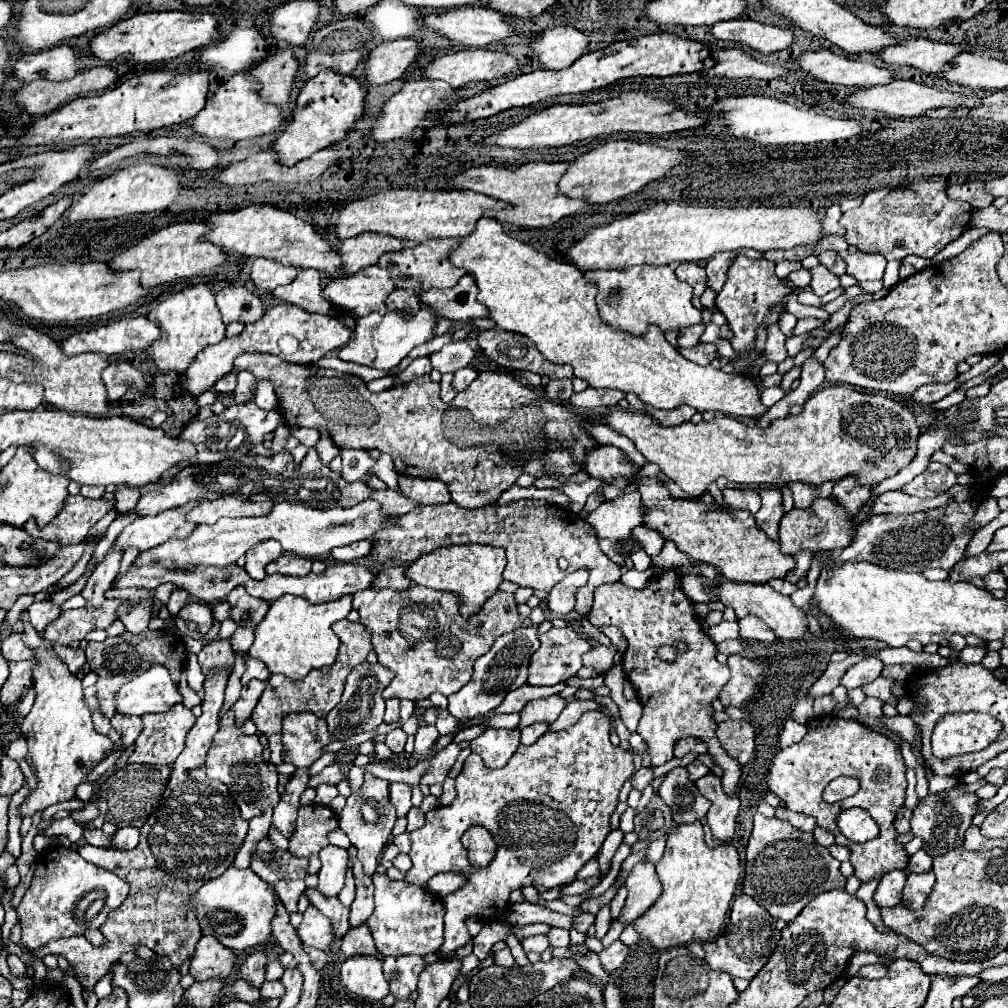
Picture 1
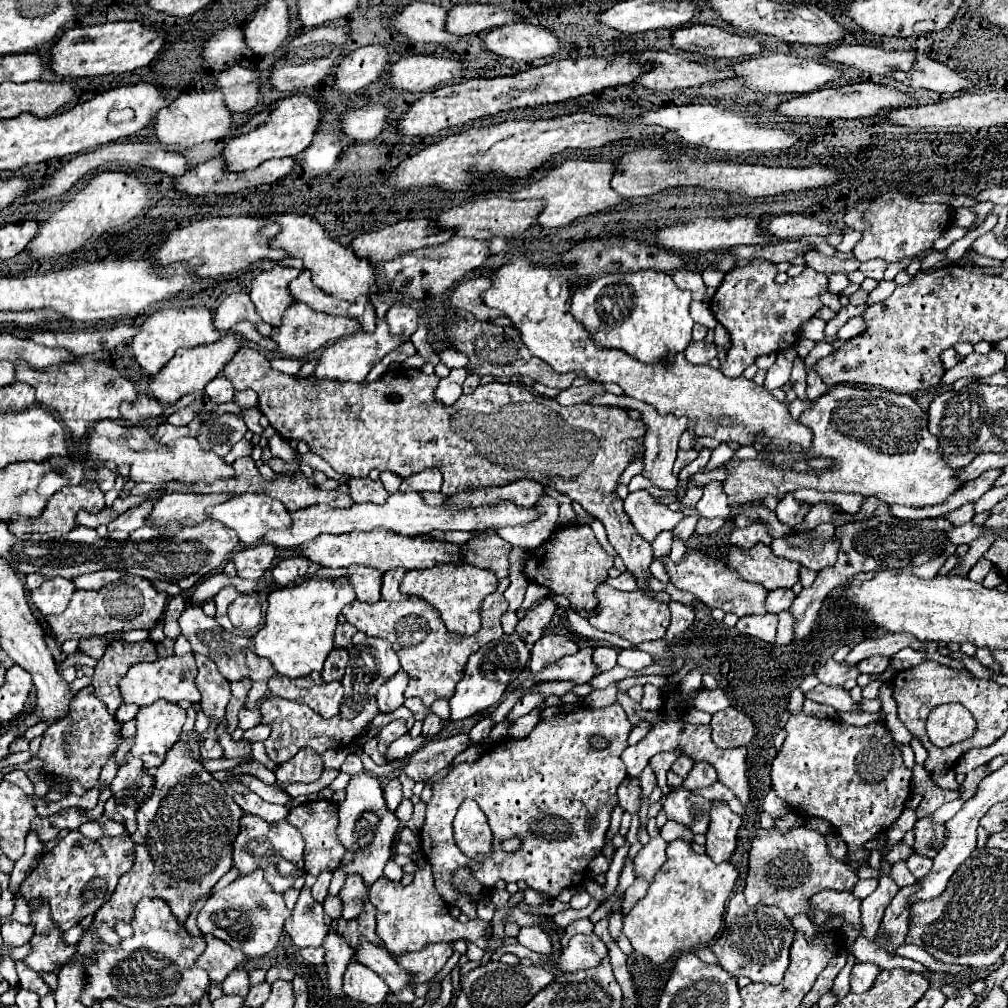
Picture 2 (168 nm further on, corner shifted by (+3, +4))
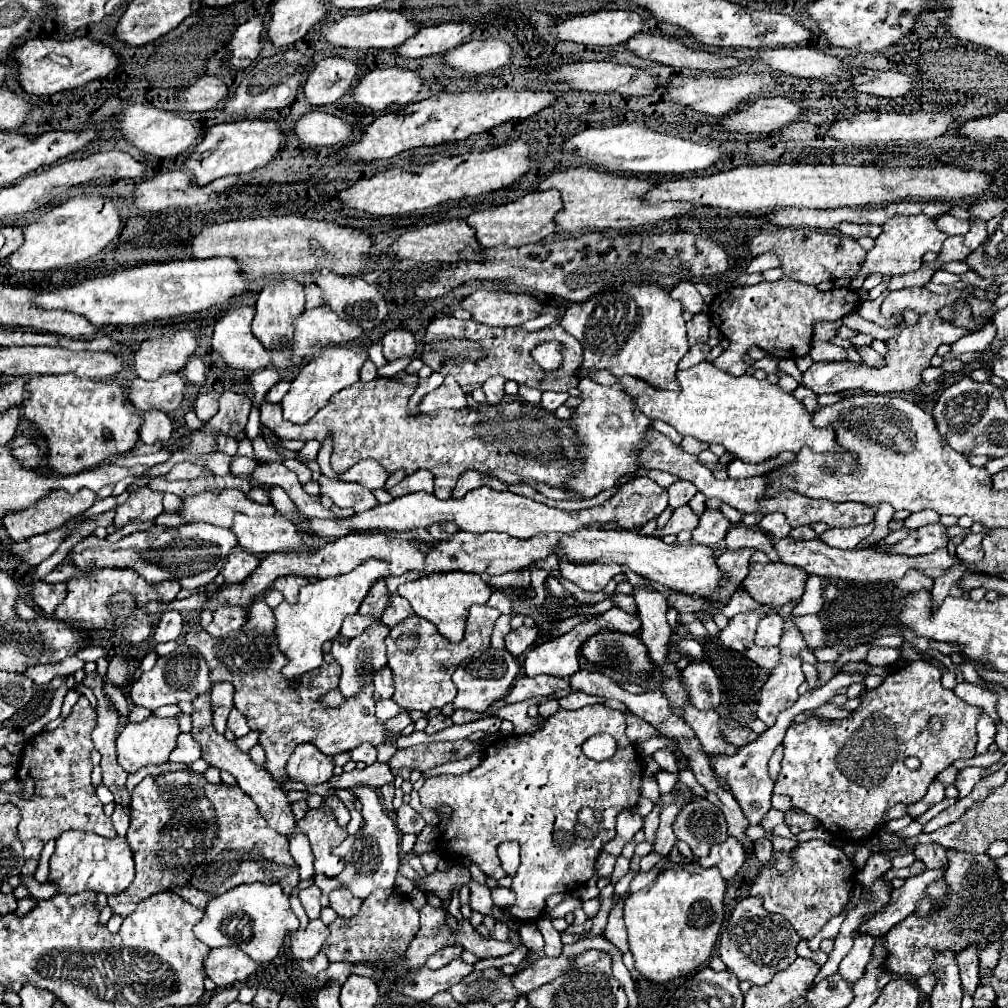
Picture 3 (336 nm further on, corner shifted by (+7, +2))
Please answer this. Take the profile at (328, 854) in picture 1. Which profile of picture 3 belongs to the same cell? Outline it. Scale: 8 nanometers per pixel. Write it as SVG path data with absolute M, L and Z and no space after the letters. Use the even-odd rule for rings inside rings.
M315 884L299 892L299 900L301 900L301 904L303 904L303 908L305 908L305 912L307 912L309 920L319 918L319 912L321 912L319 896L321 896L321 890L319 890Z

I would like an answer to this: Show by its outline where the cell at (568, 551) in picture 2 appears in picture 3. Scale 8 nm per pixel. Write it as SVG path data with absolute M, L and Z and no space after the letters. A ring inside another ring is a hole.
M565 560L559 562L559 572L563 578L575 582L581 590L599 592L607 586L607 582L617 574L627 574L625 566L607 566L607 564L569 564Z

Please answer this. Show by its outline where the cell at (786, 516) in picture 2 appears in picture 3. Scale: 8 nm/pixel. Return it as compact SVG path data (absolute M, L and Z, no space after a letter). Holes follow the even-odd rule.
M779 512L763 516L763 518L761 518L761 522L759 522L757 526L759 526L763 532L773 534L775 538L785 538L785 536L791 532L791 528L789 528L789 524L787 524L785 516L781 516Z

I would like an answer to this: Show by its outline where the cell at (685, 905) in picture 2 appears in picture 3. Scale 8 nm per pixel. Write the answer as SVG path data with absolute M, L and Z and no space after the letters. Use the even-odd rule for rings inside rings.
M694 861L666 865L651 886L631 894L625 900L623 918L637 972L657 984L695 972L715 948L725 918L725 890L717 868L704 869Z

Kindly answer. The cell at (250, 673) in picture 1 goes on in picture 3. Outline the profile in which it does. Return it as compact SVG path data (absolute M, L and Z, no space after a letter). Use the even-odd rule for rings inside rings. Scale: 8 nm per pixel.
M255 600L251 604L251 620L245 624L245 628L235 630L221 640L209 636L205 630L189 630L185 634L185 644L201 650L201 656L211 670L213 682L231 682L235 686L235 708L247 718L249 728L259 732L259 744L263 746L267 758L265 770L279 782L289 780L285 764L293 750L303 742L313 742L323 754L331 756L351 752L363 742L381 746L387 738L393 740L393 736L397 748L407 748L423 742L423 732L413 732L411 736L403 736L401 732L393 734L383 726L383 722L379 722L375 716L371 684L359 690L355 696L345 698L347 706L323 706L319 700L329 690L339 686L341 666L337 662L323 662L321 668L305 672L305 676L297 676L293 680L285 678L281 668L285 666L287 658L277 646L275 616L265 600Z

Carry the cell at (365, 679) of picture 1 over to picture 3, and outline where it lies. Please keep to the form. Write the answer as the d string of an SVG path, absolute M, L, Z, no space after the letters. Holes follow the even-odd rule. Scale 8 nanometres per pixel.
M373 622L363 634L349 640L349 644L333 642L331 654L339 662L343 674L339 690L343 696L353 696L365 684L373 682L373 672L387 666L385 638L389 628L383 622Z

